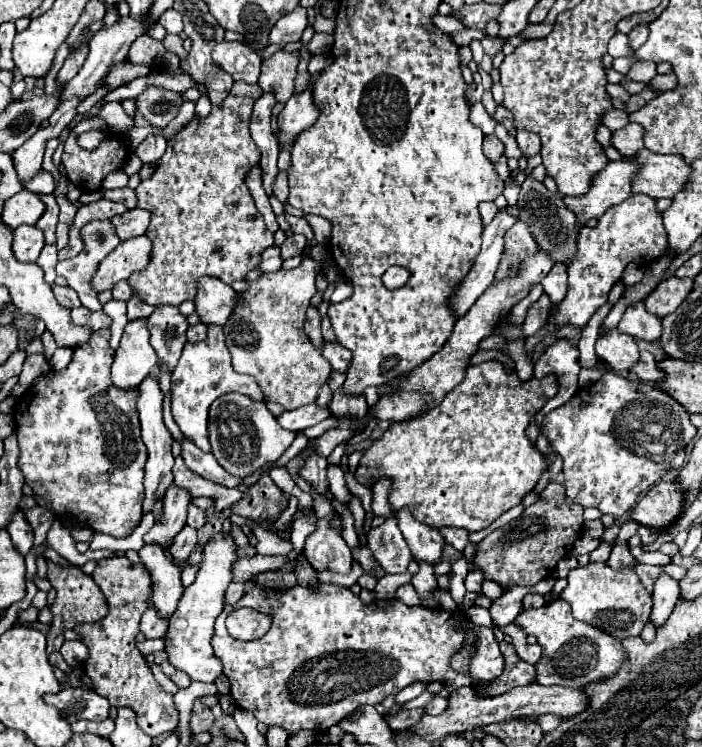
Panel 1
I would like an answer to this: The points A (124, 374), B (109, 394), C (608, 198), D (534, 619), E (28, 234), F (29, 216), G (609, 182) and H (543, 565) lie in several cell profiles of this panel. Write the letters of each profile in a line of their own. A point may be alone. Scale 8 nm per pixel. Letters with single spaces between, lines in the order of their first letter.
A
B
C G
D
E
F
H

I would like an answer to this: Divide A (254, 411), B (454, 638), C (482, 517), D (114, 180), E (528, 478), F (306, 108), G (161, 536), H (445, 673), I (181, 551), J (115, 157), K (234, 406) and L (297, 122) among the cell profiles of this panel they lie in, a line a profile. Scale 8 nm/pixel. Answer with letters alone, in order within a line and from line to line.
A K
B H
C E
D
F L
G
I
J

